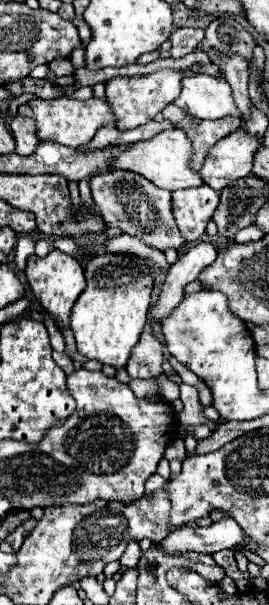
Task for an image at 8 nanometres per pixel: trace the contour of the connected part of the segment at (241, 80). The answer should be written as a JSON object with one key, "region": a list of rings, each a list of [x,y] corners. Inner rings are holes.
{"region":[[[209,50],[209,58],[225,72],[225,80],[229,82],[233,90],[233,100],[237,104],[237,110],[241,112],[241,122],[247,122],[251,118],[251,100],[247,96],[247,78],[249,78],[249,64],[241,56],[231,56],[229,60],[219,58],[219,52]]]}

